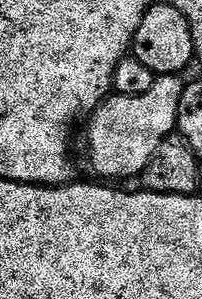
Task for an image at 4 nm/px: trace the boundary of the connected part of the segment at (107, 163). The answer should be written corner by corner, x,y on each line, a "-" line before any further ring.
162,74
151,92
143,92
143,96
110,96
93,111
88,119
89,166
98,179
133,178
144,172
151,156
177,129
179,100
186,87
181,80
175,74

